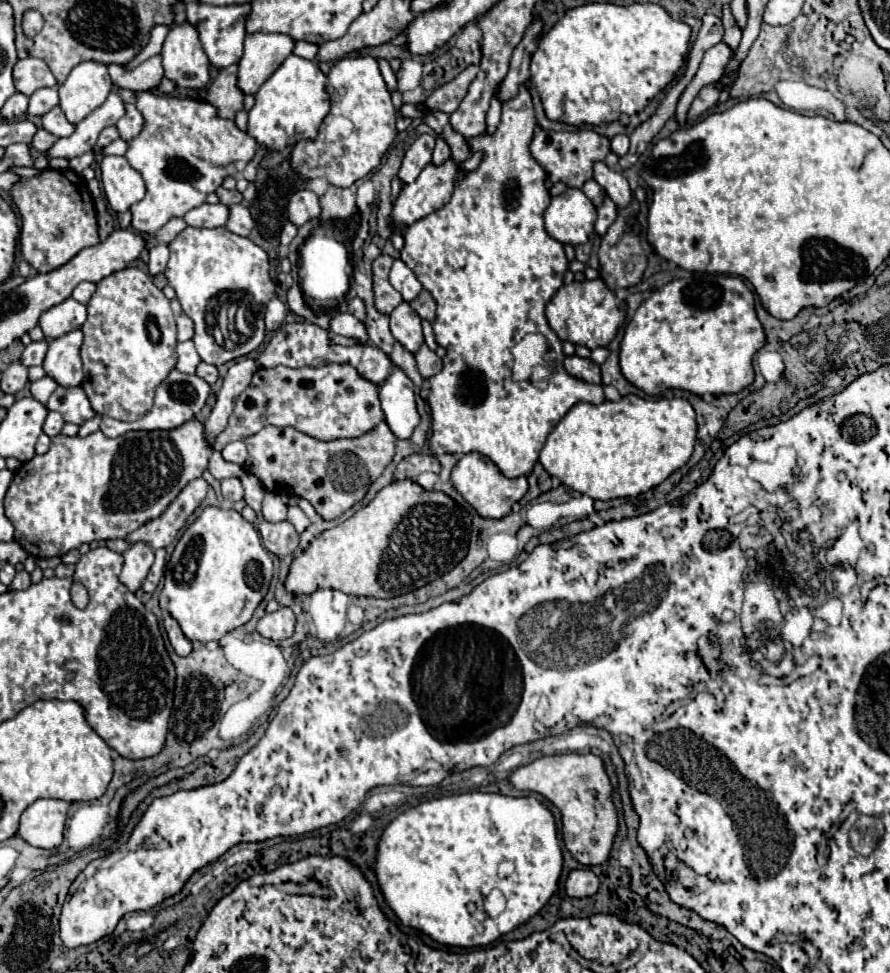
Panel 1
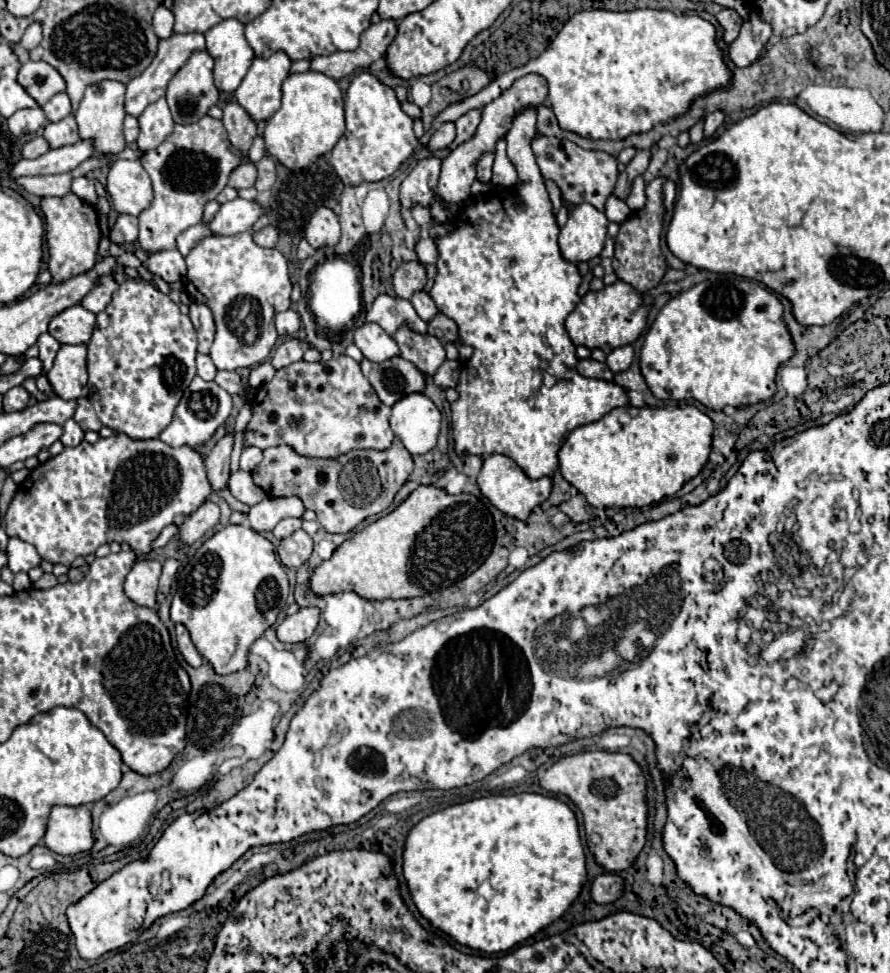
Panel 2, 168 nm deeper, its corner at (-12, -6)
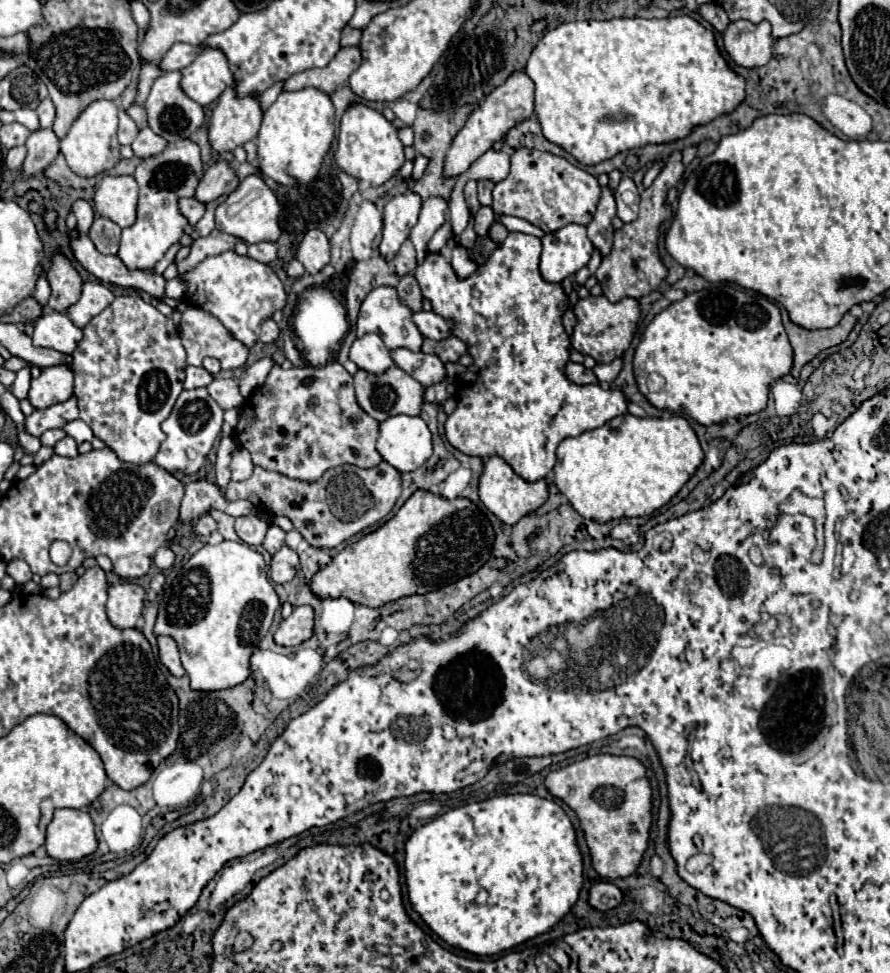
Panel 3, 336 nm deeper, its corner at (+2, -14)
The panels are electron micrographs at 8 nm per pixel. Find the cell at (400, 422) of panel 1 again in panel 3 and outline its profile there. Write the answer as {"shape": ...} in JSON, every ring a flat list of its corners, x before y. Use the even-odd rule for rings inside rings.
{"shape":[[393,416,381,422,377,452,397,472,413,472,433,454,431,432,419,416]]}

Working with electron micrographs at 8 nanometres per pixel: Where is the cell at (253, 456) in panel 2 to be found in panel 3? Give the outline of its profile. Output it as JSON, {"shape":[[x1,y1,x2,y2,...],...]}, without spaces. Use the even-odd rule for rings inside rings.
{"shape":[[239,448,231,460,231,480,233,482,241,482,247,480,253,474,253,462,251,462,251,454,245,448]]}

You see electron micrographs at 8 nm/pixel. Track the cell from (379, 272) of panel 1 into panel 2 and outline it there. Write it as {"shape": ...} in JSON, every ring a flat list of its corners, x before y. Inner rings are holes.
{"shape":[[405,262,401,264,393,274,393,290,395,296,409,300,413,292,423,290,425,286,425,268,419,262]]}

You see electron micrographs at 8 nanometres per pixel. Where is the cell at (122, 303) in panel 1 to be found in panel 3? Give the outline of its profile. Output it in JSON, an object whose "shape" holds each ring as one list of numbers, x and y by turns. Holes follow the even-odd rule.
{"shape":[[119,296,83,328,83,340,71,356,81,420,99,440,115,450,119,460,139,466,149,464,155,458,159,444,165,440,161,422,171,414,185,380,185,348,175,334,173,320,163,316,153,304,143,302,141,296]]}

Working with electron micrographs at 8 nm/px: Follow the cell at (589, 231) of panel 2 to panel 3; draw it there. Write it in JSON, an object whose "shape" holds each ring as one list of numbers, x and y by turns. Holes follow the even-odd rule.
{"shape":[[569,224,557,232,545,234,541,242,543,254,539,270,547,282,561,282,567,276,573,276,589,262,595,250,587,238,585,226,579,224]]}

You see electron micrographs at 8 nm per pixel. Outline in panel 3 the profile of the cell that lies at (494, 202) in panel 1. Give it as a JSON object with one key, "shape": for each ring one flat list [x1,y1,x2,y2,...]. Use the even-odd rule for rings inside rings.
{"shape":[[509,232,507,240,495,248,491,258,469,278,459,278,451,264,439,254,427,254,425,262,415,270,421,292,433,304,433,312,455,320,453,334,465,340,473,364,461,376,459,402,445,422,447,440,469,456,501,456,525,480,541,480,553,470,559,442,567,436,579,436,627,412,627,398,621,390,605,390,599,384,579,386,565,378,569,358,569,336,563,328,563,312,567,298,561,284,549,284,539,272,541,240,535,236]]}

